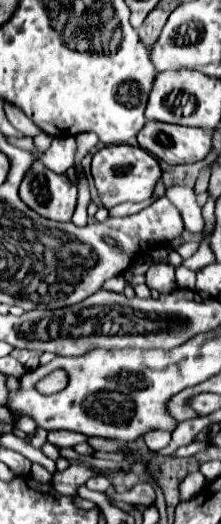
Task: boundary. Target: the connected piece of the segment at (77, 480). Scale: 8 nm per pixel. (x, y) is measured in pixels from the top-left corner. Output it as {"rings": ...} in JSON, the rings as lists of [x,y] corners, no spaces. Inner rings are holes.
{"rings":[[[70,464],[68,470],[54,474],[52,484],[54,484],[54,488],[56,488],[60,494],[70,494],[70,496],[74,496],[76,490],[78,490],[82,484],[86,484],[88,478],[94,478],[94,476],[100,476],[100,472],[96,472],[96,470],[92,470],[92,468],[86,468],[86,466],[82,466],[82,464]]]}

